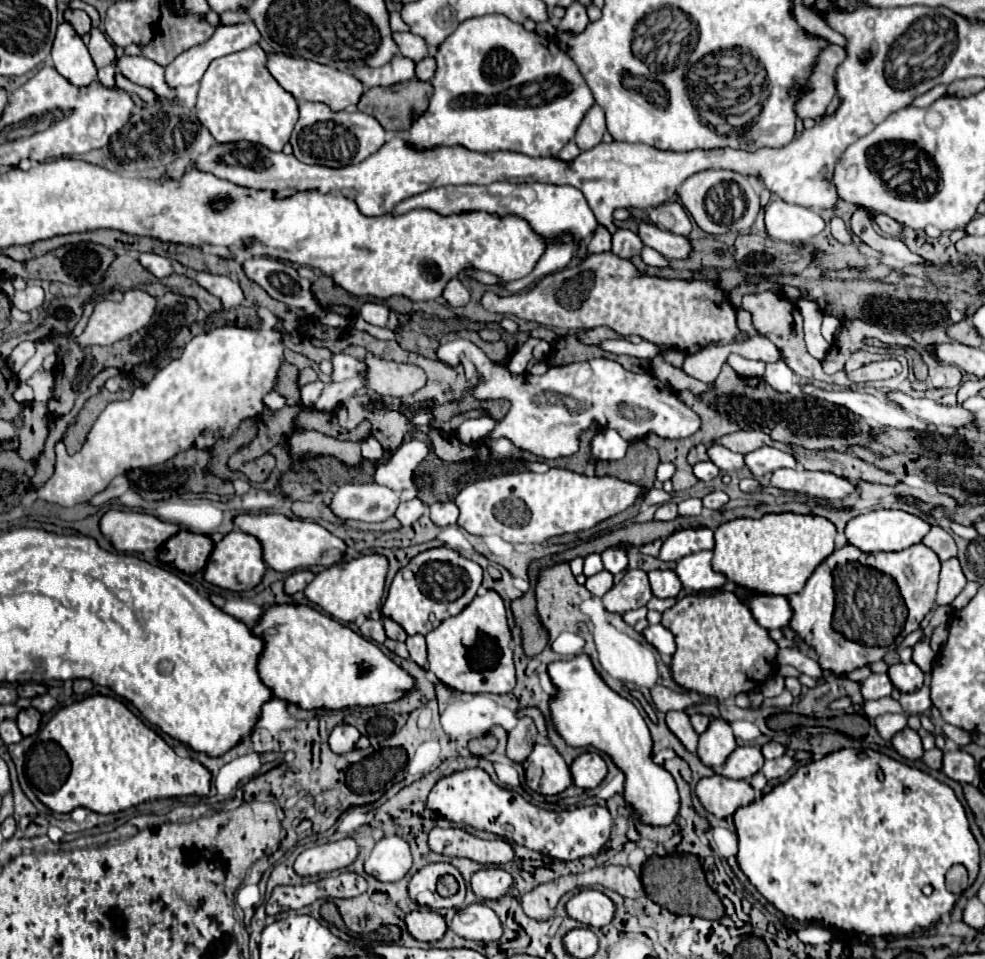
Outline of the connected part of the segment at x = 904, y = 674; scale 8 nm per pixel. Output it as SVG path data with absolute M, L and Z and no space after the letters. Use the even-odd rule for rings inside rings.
M913 662L893 664L893 666L889 666L887 674L899 692L917 692L923 686L923 672Z

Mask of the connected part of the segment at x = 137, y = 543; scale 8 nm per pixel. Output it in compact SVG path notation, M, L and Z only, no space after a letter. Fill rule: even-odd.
M109 510L101 518L101 532L111 538L119 552L145 552L157 550L169 536L179 532L177 524L161 522L159 518L143 512Z

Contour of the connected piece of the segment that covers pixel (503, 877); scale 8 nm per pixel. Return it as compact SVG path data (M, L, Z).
M483 868L475 872L471 878L471 890L481 900L499 900L509 892L511 884L513 884L511 874L501 868Z

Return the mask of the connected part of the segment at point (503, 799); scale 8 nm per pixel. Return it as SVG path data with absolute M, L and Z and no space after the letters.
M469 768L441 778L433 786L427 806L451 822L467 824L497 834L505 840L513 840L515 844L521 844L529 850L537 850L557 860L577 860L583 856L595 856L609 840L613 824L609 810L603 806L583 806L565 812L541 810L529 804L517 792L497 786L481 768Z

